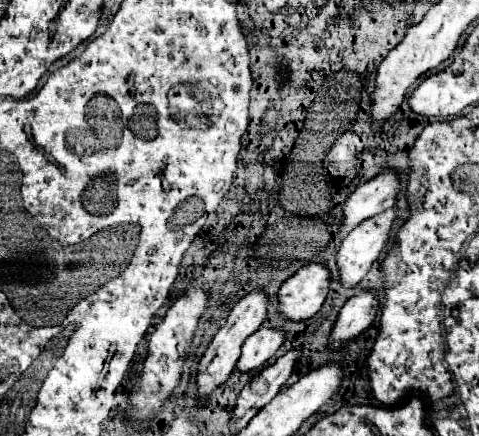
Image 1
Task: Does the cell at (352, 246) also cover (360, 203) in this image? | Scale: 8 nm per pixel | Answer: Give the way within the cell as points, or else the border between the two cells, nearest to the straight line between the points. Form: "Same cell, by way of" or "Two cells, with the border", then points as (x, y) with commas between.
Two cells, with the border (341, 241), (344, 241), (356, 226), (367, 221), (368, 218), (373, 218), (394, 207)

